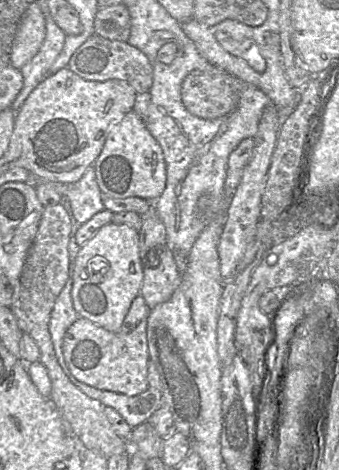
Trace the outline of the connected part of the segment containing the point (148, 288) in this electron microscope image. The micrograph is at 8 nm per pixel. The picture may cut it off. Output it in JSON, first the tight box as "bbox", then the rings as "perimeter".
{"bbox":[140,246,182,310],"perimeter":[[[169,246],[156,247],[148,253],[151,252],[156,252],[159,263],[156,267],[144,266],[144,279],[140,290],[140,296],[150,310],[171,298],[181,284],[182,275]]]}

